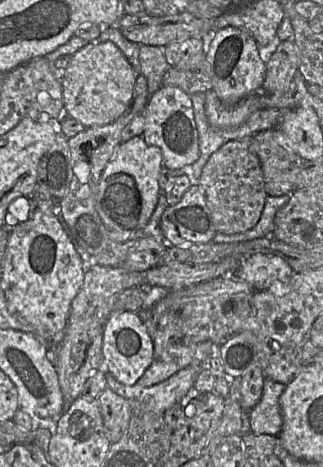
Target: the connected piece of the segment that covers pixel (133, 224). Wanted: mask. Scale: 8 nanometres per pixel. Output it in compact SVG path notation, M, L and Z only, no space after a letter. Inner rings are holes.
M134 136L117 147L101 174L95 198L95 209L113 240L126 242L143 237L143 230L156 208L160 195L159 176L162 167L161 149L157 146L148 146L142 136Z

